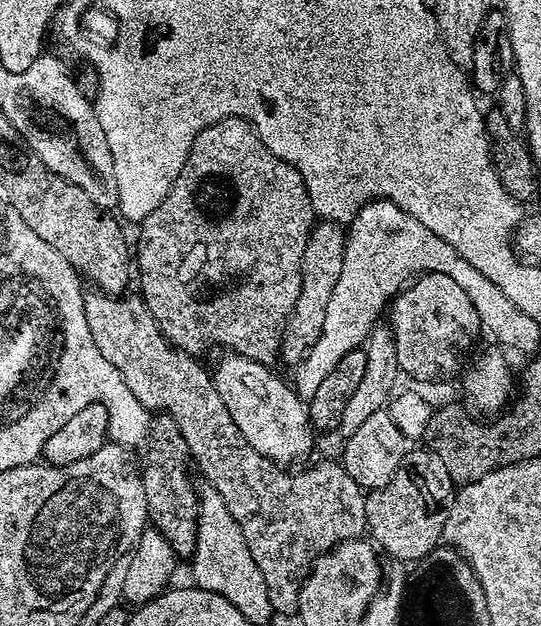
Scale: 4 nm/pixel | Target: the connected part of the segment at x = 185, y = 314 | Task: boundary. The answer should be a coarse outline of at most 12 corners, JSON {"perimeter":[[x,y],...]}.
{"perimeter":[[245,118],[138,227],[172,346],[274,363],[316,221]]}

